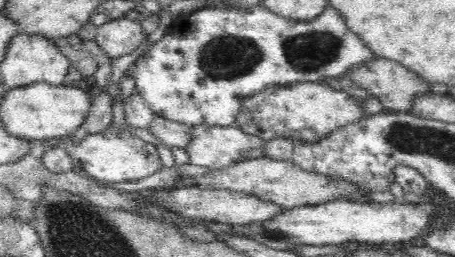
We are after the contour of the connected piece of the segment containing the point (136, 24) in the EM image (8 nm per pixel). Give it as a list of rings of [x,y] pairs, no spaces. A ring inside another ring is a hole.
[[[125,17],[112,19],[97,27],[95,37],[98,45],[112,58],[131,53],[145,39],[146,35],[141,19],[132,21]]]

